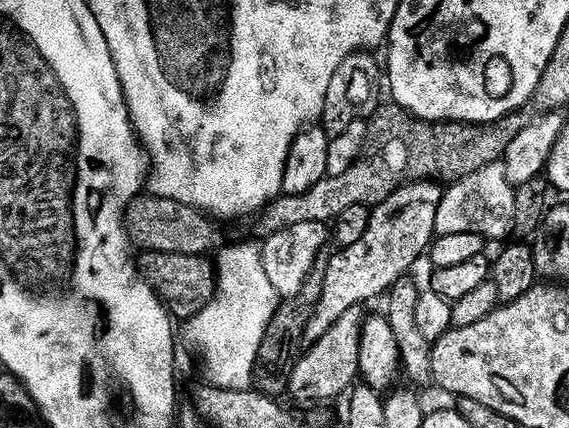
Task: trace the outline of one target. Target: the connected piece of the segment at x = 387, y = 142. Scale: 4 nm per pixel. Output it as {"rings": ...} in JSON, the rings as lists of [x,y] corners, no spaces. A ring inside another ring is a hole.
{"rings":[[[396,102],[388,103],[382,103],[368,117],[361,157],[351,170],[338,176],[326,176],[303,194],[282,194],[260,209],[261,228],[265,234],[282,232],[291,226],[299,226],[299,222],[328,225],[350,206],[372,209],[382,204],[403,184],[419,180],[454,182],[467,178],[469,174],[500,161],[515,134],[523,127],[522,117],[517,114],[505,116],[493,124],[430,122],[410,116]]]}

